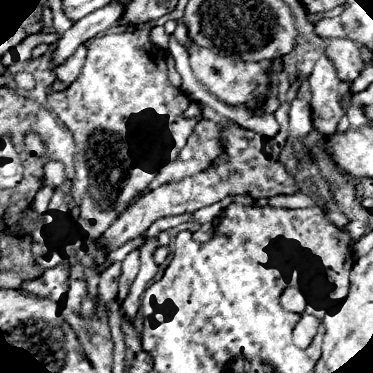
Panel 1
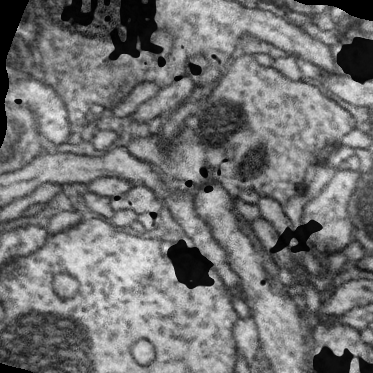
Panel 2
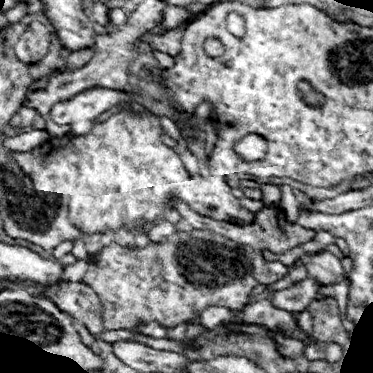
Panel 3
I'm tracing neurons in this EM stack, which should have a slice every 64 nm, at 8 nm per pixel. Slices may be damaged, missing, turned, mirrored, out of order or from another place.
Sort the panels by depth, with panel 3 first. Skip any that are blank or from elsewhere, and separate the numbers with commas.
3, 1, 2

